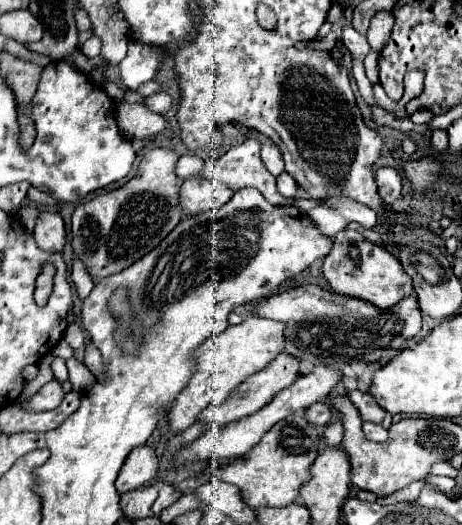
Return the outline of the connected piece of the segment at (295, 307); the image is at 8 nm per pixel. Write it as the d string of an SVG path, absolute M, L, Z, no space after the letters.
M302 284L292 290L278 292L268 300L260 300L252 306L252 314L286 324L286 354L330 368L342 368L354 360L378 362L384 358L386 350L402 348L406 340L414 338L422 328L422 314L418 310L416 296L408 296L392 308L382 310L358 298L326 292L314 284Z

